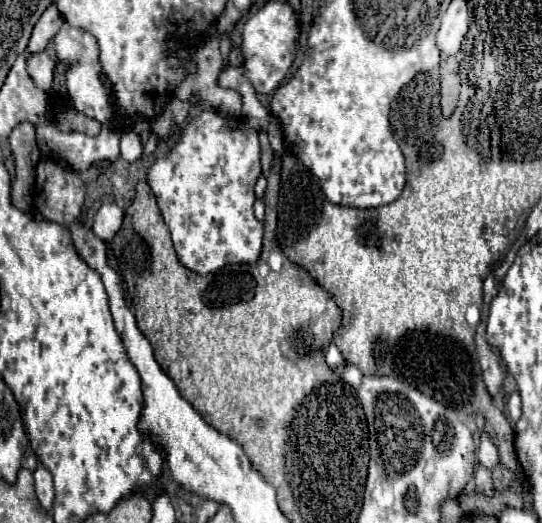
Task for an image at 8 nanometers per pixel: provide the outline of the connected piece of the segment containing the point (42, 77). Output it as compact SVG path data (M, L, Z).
M40 52L38 56L28 58L28 72L32 74L32 80L46 92L50 92L52 88L54 70L56 70L56 60L48 52Z

